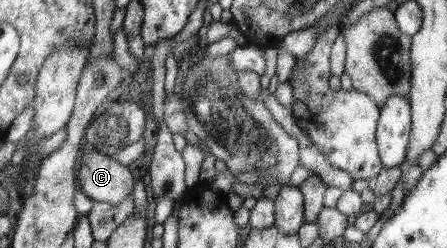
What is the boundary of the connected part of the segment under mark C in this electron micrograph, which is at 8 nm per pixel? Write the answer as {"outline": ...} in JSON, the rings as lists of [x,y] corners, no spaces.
{"outline":[[[93,151],[87,156],[81,155],[79,166],[77,166],[77,183],[79,189],[94,201],[110,203],[111,205],[120,204],[125,201],[133,189],[137,189],[137,169],[129,169],[129,165],[122,165],[117,162],[117,158],[105,153]]]}

